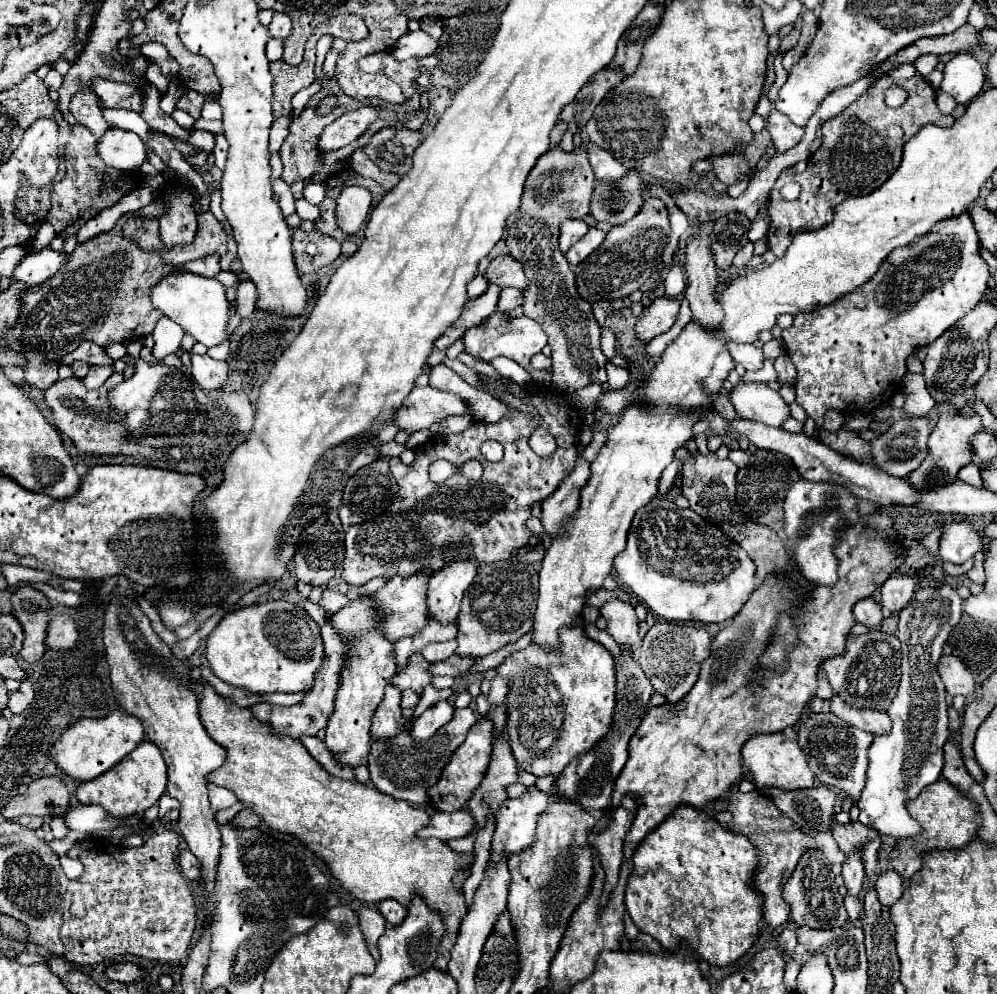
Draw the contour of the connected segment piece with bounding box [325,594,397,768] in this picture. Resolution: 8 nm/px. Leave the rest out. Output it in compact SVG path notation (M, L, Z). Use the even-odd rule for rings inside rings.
M357 594L345 608L331 616L331 626L349 646L349 652L341 668L341 682L335 698L335 708L327 724L325 744L341 764L353 768L367 762L371 744L371 718L383 698L383 690L389 684L389 678L397 672L397 662L393 662L393 642L383 636L381 624L383 610L375 608L373 594Z

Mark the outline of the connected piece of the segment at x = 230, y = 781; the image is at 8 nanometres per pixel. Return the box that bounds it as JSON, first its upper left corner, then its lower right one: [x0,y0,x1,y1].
[199,682,475,970]

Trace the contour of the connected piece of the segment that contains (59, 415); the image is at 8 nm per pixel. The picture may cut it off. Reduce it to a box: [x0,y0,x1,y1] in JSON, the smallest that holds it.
[45,374,127,454]

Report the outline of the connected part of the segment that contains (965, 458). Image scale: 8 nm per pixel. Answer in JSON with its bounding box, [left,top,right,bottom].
[909,402,981,488]

